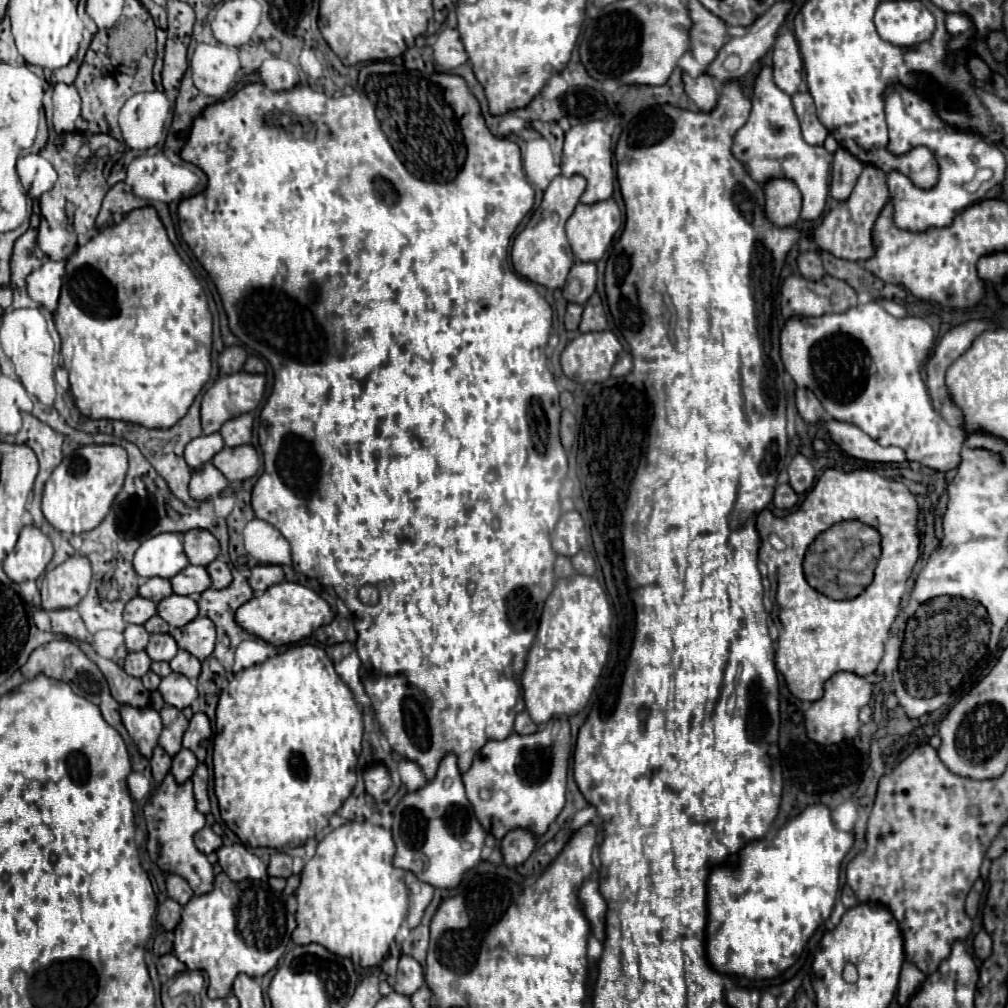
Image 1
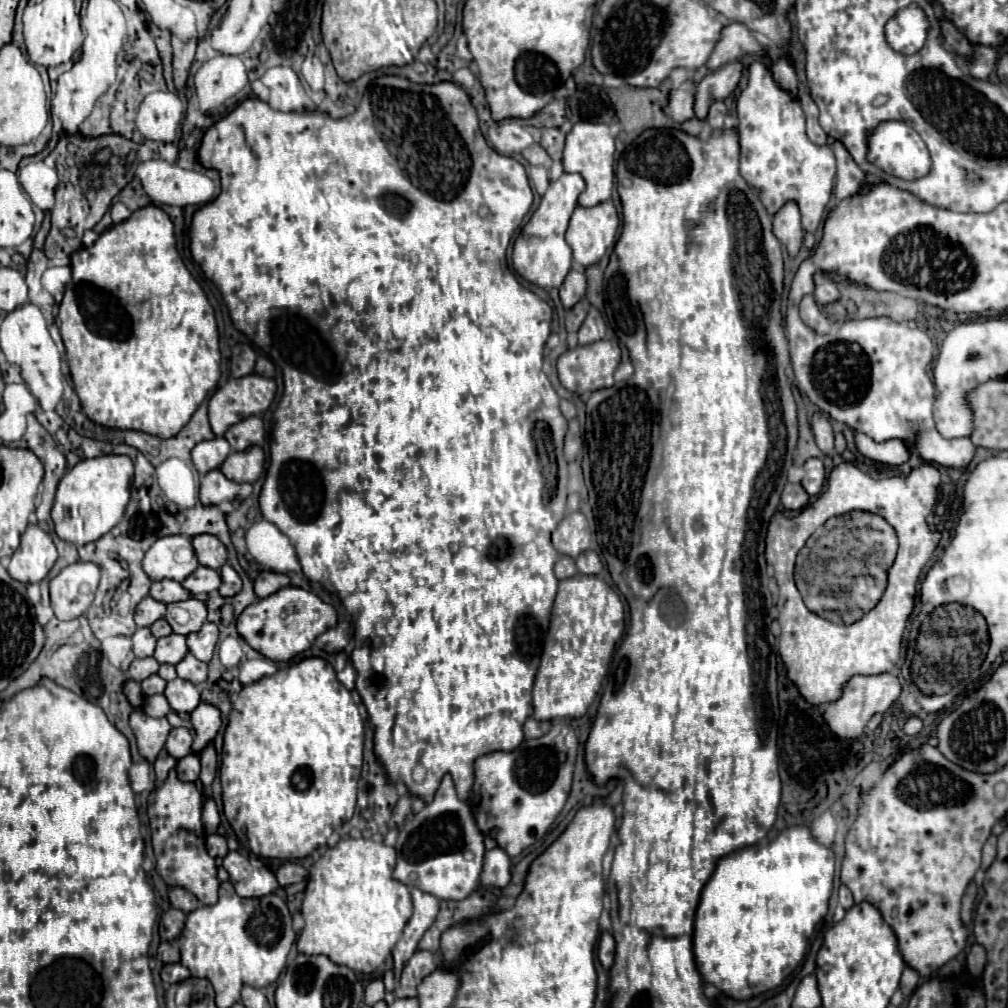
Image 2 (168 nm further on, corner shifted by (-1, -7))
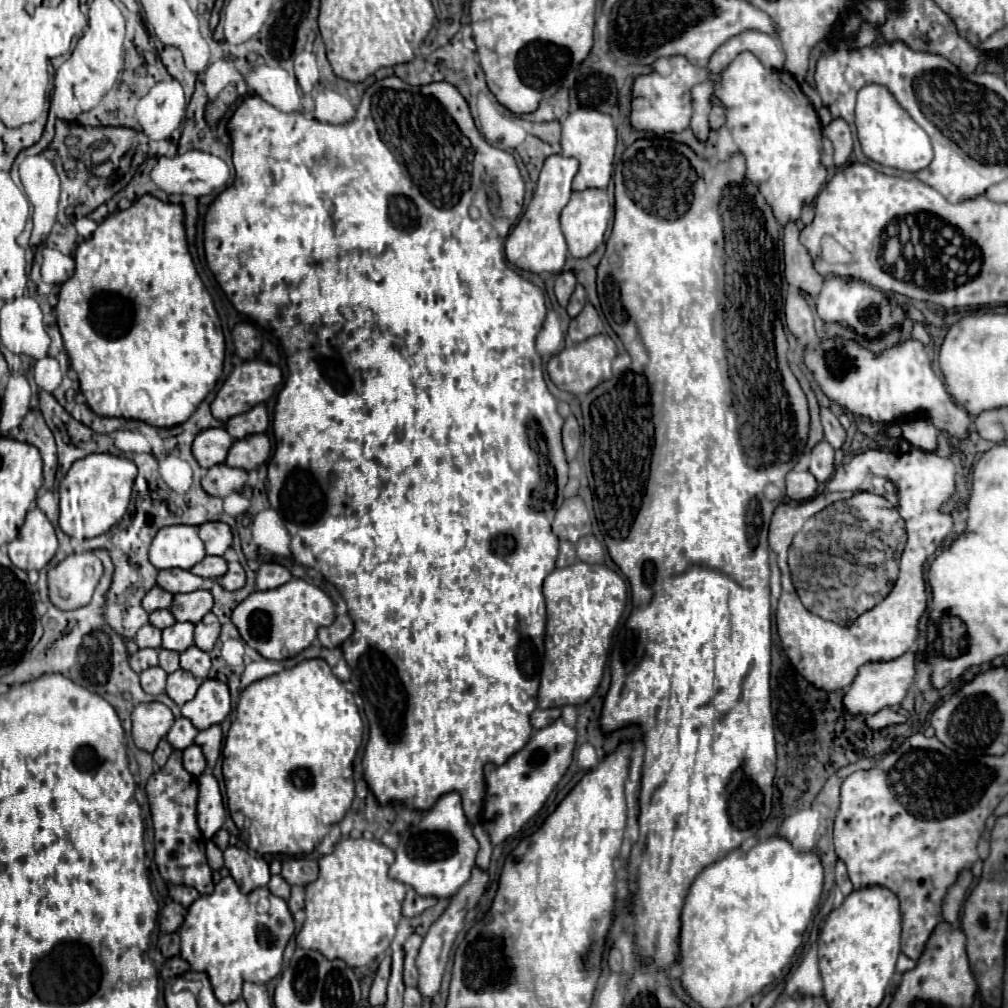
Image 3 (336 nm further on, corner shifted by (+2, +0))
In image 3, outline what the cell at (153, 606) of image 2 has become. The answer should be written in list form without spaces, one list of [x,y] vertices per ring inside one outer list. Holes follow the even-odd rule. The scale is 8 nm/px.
[[[153,587],[143,597],[143,609],[147,609],[147,613],[153,613],[157,609],[169,609],[171,607],[171,599],[173,599],[173,595],[169,591],[163,591],[161,587]]]

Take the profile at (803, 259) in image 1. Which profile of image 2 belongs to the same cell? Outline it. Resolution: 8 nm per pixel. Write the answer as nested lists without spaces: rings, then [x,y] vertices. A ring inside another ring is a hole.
[[[816,274],[814,276],[814,282],[816,282],[816,290],[814,290],[814,298],[820,306],[828,306],[828,304],[834,304],[838,298],[840,298],[840,290],[838,290],[838,284],[832,282],[826,274]]]

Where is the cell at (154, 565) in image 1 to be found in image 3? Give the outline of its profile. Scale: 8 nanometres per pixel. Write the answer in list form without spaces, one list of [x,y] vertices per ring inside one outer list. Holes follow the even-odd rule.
[[[173,525],[157,531],[151,547],[149,561],[155,569],[191,569],[205,557],[203,541],[199,539],[197,527]]]

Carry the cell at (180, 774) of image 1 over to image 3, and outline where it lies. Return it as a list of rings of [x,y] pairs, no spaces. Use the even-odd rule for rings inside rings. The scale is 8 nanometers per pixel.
[[[191,745],[183,751],[183,767],[195,777],[199,777],[205,771],[205,757],[203,757],[199,745]]]

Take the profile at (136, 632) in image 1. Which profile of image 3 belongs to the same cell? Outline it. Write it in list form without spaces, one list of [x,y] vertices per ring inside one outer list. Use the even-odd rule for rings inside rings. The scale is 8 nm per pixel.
[[[151,623],[143,625],[139,629],[139,633],[135,635],[135,643],[139,645],[139,649],[143,647],[153,647],[153,649],[159,649],[161,647],[161,631],[157,627],[153,627]]]

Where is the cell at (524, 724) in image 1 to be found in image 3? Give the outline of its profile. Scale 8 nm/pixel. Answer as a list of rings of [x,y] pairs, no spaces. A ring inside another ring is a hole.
[[[535,709],[531,713],[531,725],[533,725],[533,729],[547,727],[555,719],[559,719],[559,715],[561,715],[561,709]]]

